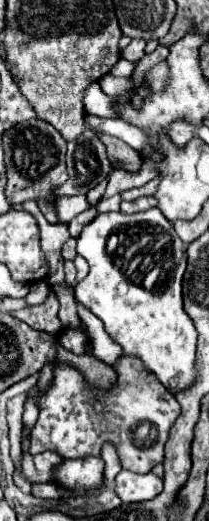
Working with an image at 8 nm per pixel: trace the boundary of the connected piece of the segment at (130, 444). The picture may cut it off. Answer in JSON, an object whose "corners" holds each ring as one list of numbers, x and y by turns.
{"corners":[[120,357,112,363,116,369,116,383,110,389,90,385,82,371,66,361,54,365,54,377,46,391,32,387,28,399,34,397,40,409,38,421,32,429,30,453,44,453,48,449,58,451,66,459,76,457,100,457,102,445,108,441,116,447,122,469,134,473,148,473,164,459,164,443,168,431,178,419,180,405,174,395,160,385,158,377,138,361,138,357]]}

